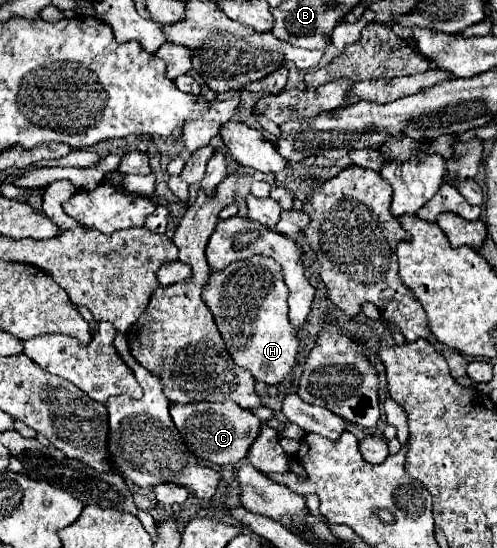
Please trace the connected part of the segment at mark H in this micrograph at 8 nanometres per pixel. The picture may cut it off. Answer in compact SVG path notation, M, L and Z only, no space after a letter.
M254 255L252 259L246 259L246 261L234 261L226 269L210 271L210 279L202 291L202 301L214 315L216 327L220 329L220 335L232 359L240 367L248 369L256 381L276 385L276 383L282 383L290 375L296 363L300 339L288 317L288 287L284 285L284 273L278 261L264 255Z

